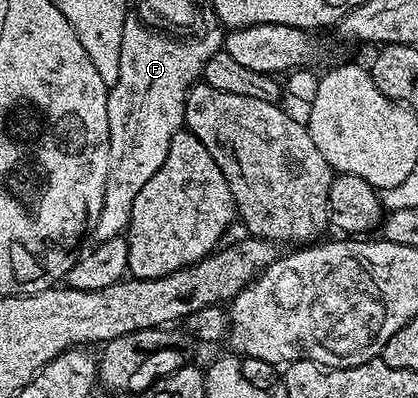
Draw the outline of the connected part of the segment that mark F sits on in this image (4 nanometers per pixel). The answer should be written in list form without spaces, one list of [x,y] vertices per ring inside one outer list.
[[[190,25],[196,41],[175,41],[157,27],[155,31],[122,31],[121,67],[118,81],[108,91],[110,155],[102,211],[94,226],[97,242],[121,236],[130,223],[138,191],[150,183],[154,171],[166,163],[170,139],[184,125],[184,103],[189,89],[201,80],[208,60],[221,52],[226,29],[223,25]]]

